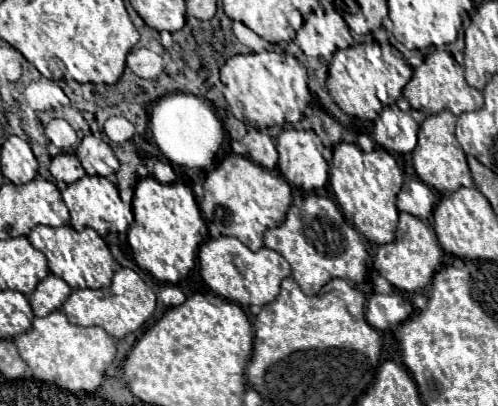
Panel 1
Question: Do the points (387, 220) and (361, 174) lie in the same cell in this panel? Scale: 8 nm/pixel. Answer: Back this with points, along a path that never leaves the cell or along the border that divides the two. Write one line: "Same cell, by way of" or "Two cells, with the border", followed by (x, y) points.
Same cell, by way of (373, 204), (357, 179)

